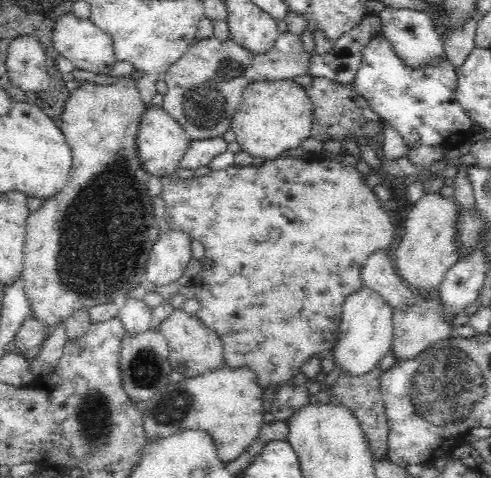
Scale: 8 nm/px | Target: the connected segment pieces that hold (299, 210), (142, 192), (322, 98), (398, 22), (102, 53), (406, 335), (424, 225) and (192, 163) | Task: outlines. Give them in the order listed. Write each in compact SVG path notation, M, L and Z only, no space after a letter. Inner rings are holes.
M277 158L276 160L265 161L261 166L247 165L238 167L230 165L224 170L213 170L199 177L181 178L176 173L164 176L161 179L163 191L161 199L165 204L165 220L171 229L181 229L181 232L188 233L190 240L196 240L204 246L204 257L200 260L202 267L200 272L189 282L195 288L195 299L200 305L196 318L206 328L217 333L221 339L224 349L225 365L232 370L238 368L250 368L257 376L257 384L261 390L266 388L278 389L282 384L291 383L292 379L300 373L300 368L319 353L328 353L338 336L341 328L341 311L351 293L364 285L360 270L366 258L374 254L376 250L392 248L394 242L394 226L390 217L384 209L380 208L372 190L364 186L362 174L356 170L344 170L338 162L308 162L308 160L290 160L290 158Z
M118 84L118 86L82 86L76 92L72 91L66 102L66 109L58 120L58 125L71 150L71 169L66 186L54 197L43 201L37 211L29 214L25 234L25 247L23 248L23 267L21 280L24 280L26 298L29 298L32 308L30 317L40 320L49 326L49 336L59 325L65 325L67 319L78 310L87 312L94 306L114 302L118 296L125 296L132 292L141 281L144 281L144 268L156 240L159 238L158 221L153 215L153 202L147 191L148 174L141 168L140 157L137 156L136 136L139 122L146 110L145 102L139 92L136 92L134 84Z
M313 77L304 89L309 95L313 109L310 137L322 143L328 140L336 140L336 142L353 140L358 144L358 140L364 140L366 146L370 146L374 151L383 148L382 120L363 96L355 92L354 83L340 83L324 77Z
M385 6L377 15L382 21L382 32L388 37L393 45L393 52L396 52L406 65L419 68L427 63L437 63L444 57L443 39L435 31L433 19L425 12L418 12L408 8L394 8Z
M73 13L60 16L55 21L52 41L54 41L54 48L58 54L68 58L78 70L85 70L90 74L104 76L118 62L110 34L100 30L92 20L78 20Z
M420 300L420 304L408 312L400 312L402 309L393 310L393 340L391 351L397 363L400 361L410 361L416 358L420 353L428 349L431 345L437 344L453 335L455 326L449 322L445 316L443 302L426 302Z
M425 193L409 210L405 222L405 234L399 246L394 248L393 257L396 274L413 290L434 292L439 290L444 274L456 264L458 244L456 238L457 205L452 198L443 198L438 193Z
M222 136L191 141L188 150L180 160L179 167L195 170L200 166L208 166L216 156L224 154L226 150L228 150L228 142Z

